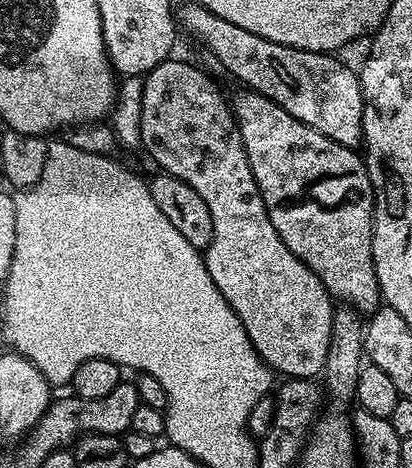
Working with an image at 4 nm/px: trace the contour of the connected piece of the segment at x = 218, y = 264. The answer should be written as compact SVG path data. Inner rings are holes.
M170 57L151 69L144 81L139 142L149 150L150 157L162 172L186 182L203 197L214 225L214 237L203 254L207 273L211 273L211 281L215 281L215 289L223 293L243 329L247 329L247 337L257 355L270 369L281 377L316 380L317 374L325 371L333 336L331 325L335 303L323 281L319 281L313 270L283 245L283 237L275 233L275 225L271 225L271 217L263 205L259 185L255 185L245 146L237 132L230 100L227 95L225 99L207 72L189 63L180 63L177 57Z

